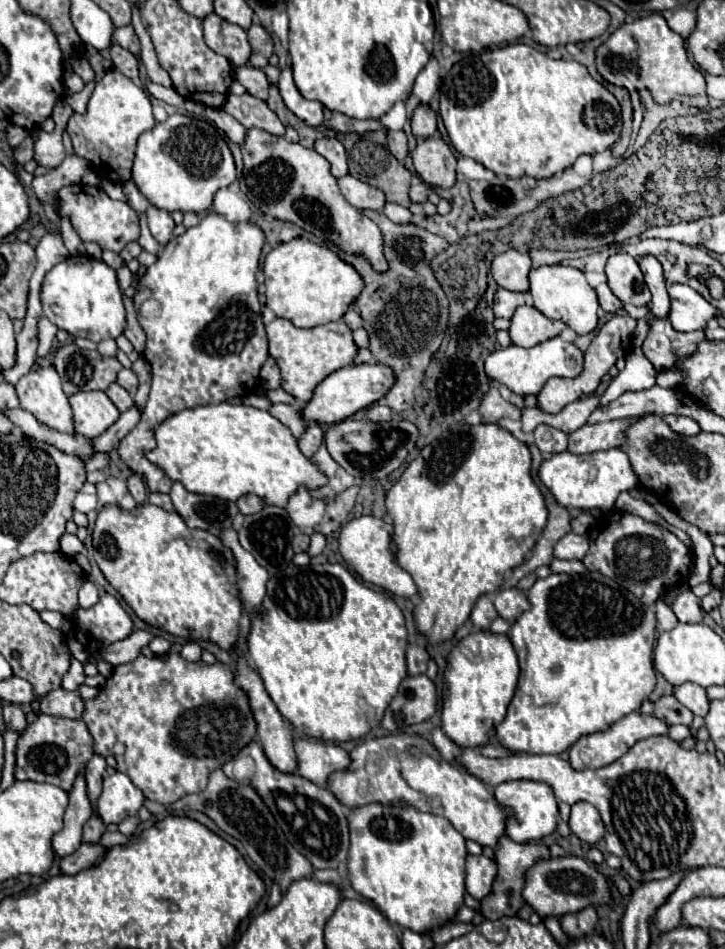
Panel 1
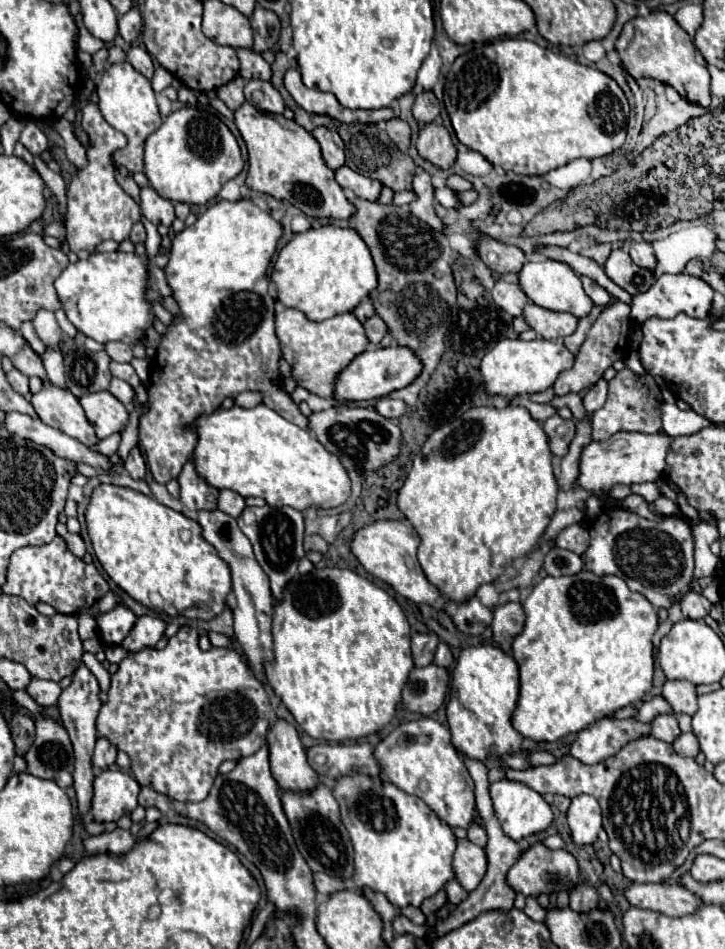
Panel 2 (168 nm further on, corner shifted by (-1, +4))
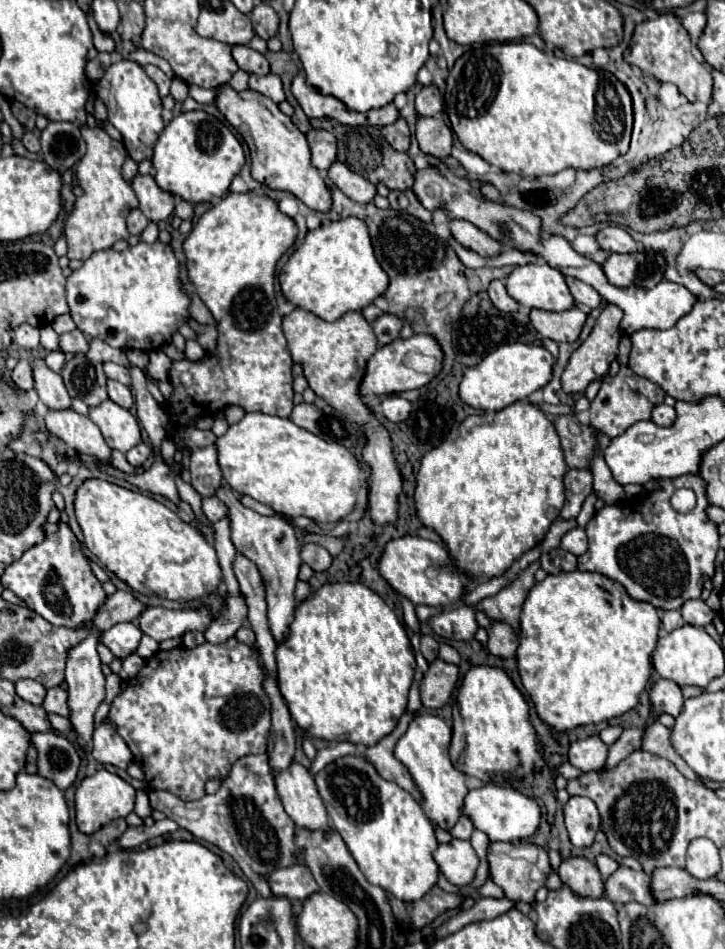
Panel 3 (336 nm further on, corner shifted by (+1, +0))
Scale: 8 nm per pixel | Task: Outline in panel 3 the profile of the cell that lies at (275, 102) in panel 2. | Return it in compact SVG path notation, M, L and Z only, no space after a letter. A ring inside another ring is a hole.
M268 73L264 77L260 75L250 75L250 89L258 91L266 97L270 97L274 103L282 103L284 101L284 91L282 91L282 81L280 77Z

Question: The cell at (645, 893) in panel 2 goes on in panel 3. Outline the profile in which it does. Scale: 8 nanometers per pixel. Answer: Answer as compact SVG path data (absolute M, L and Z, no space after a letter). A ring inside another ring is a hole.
M618 867L610 875L610 879L604 883L606 897L610 897L612 903L624 905L630 901L638 901L642 905L652 905L656 903L650 887L650 877L644 875L644 871L632 871L626 867Z

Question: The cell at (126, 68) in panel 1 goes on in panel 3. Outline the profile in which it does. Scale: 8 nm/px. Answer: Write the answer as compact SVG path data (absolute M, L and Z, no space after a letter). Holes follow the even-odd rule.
M146 65L144 71L146 71L146 75L158 85L160 95L166 97L166 95L168 95L168 89L170 89L170 77L166 77L166 75L164 75L158 67L154 67L154 65Z

